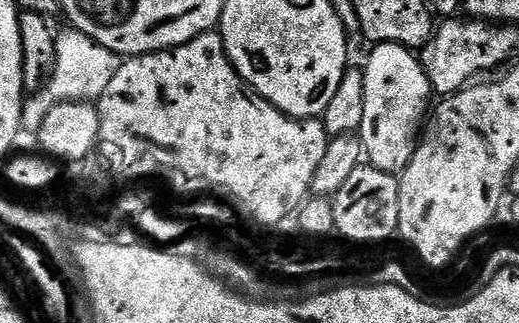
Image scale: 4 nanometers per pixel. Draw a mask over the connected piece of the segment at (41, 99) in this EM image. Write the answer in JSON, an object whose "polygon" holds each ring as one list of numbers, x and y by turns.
{"polygon":[[75,31,60,33,56,38,55,45,55,69,48,84,39,94,29,96,23,107,23,115,20,119,20,128,23,134,34,135,41,129,45,115,63,101,86,101,93,102,99,97,106,87,110,85,114,75,119,71,122,59,119,54,94,43,88,36]]}

